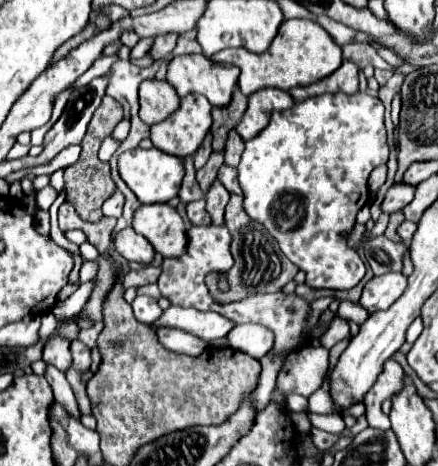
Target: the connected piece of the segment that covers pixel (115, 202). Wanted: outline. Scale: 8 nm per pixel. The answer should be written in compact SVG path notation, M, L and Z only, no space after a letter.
M116 191L116 193L108 199L108 203L104 203L104 215L118 219L118 217L122 215L122 205L124 205L124 195L122 195L120 191Z

